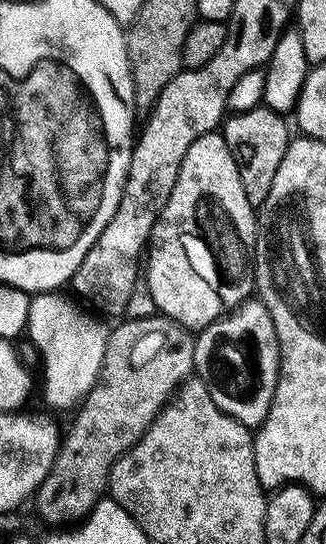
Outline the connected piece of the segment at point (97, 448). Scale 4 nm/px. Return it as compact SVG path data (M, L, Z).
M163 317L127 320L122 323L117 331L113 330L109 334L106 361L100 380L75 412L76 420L63 436L52 469L35 492L37 513L45 515L52 523L60 523L63 519L83 521L92 514L100 500L105 498L113 465L140 442L140 438L150 430L164 408L175 399L176 392L193 378L196 370L194 353L197 336L182 324Z

